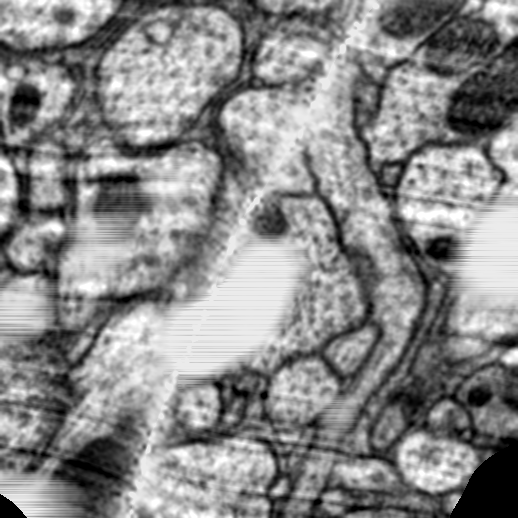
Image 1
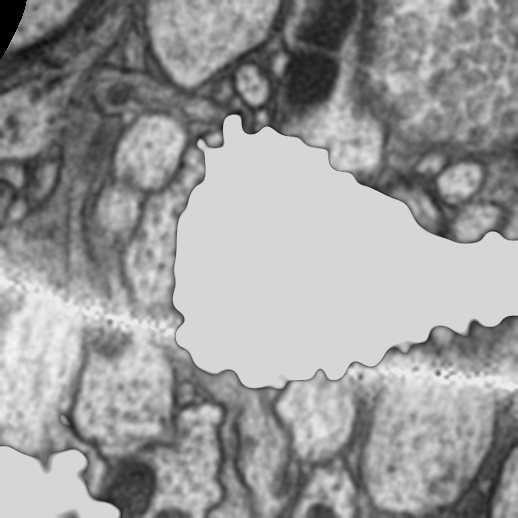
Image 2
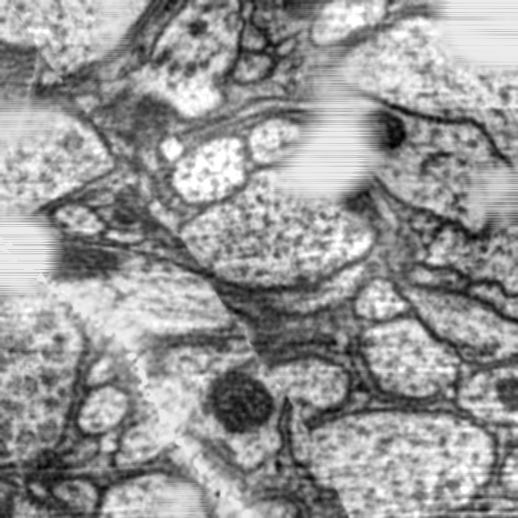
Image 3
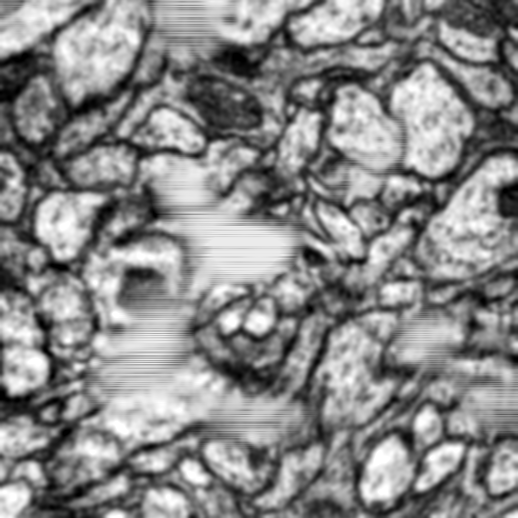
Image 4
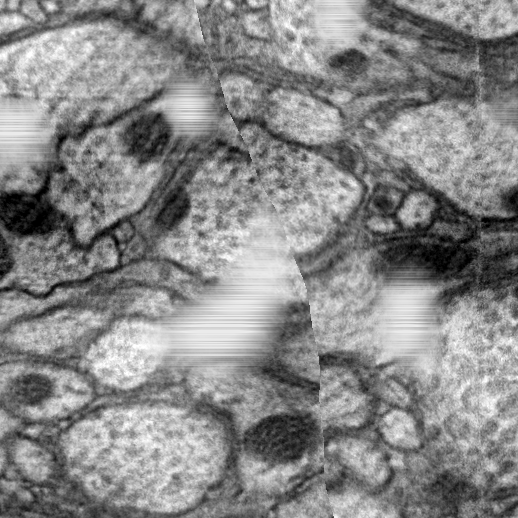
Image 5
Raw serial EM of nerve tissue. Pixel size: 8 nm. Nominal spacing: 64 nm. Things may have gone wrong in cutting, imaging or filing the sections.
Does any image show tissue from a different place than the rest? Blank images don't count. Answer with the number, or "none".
4

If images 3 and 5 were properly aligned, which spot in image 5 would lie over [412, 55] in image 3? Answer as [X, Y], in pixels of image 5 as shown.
[112, 55]

